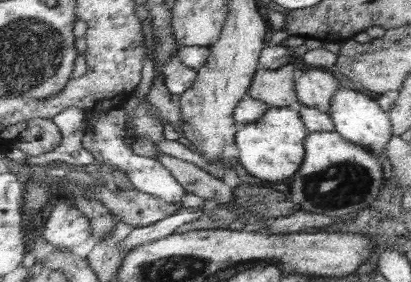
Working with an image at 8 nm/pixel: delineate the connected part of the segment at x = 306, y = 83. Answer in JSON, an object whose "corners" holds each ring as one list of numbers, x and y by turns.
{"corners":[[309,69,298,75,298,96,303,105,331,112,335,93,341,89,339,80,327,69]]}

